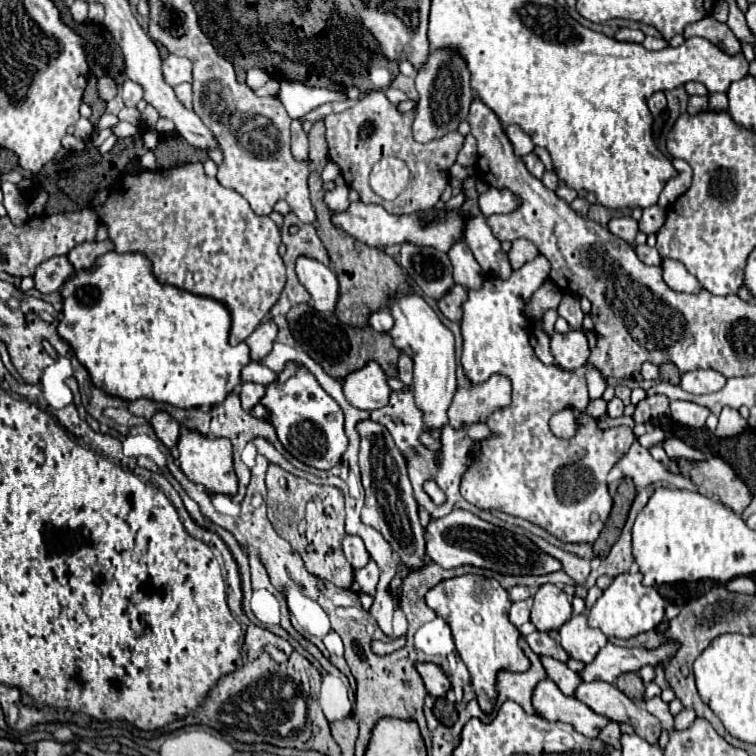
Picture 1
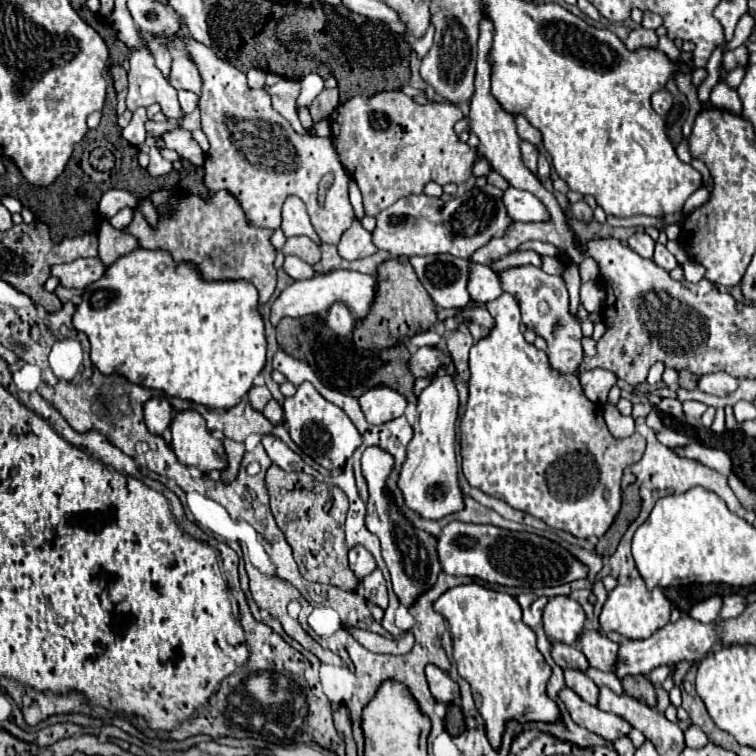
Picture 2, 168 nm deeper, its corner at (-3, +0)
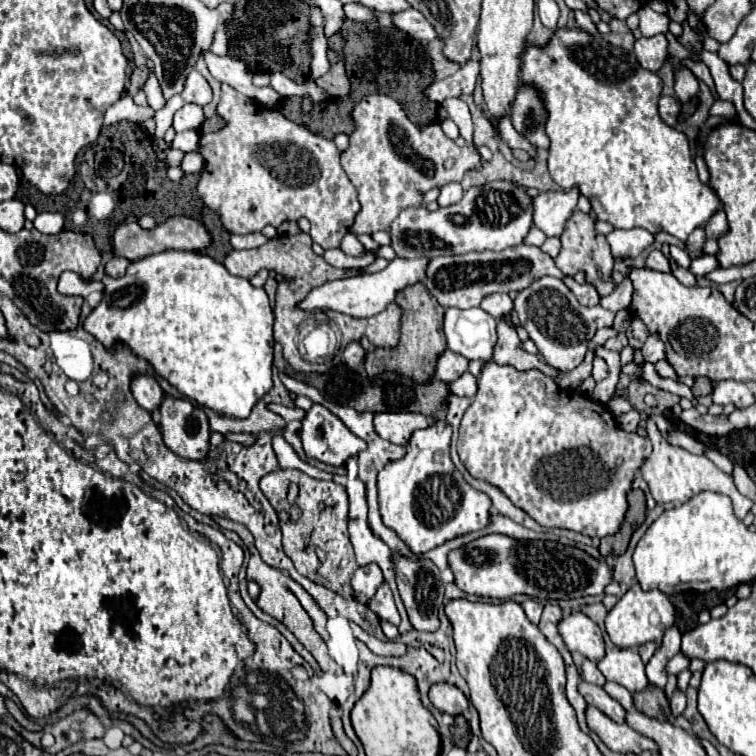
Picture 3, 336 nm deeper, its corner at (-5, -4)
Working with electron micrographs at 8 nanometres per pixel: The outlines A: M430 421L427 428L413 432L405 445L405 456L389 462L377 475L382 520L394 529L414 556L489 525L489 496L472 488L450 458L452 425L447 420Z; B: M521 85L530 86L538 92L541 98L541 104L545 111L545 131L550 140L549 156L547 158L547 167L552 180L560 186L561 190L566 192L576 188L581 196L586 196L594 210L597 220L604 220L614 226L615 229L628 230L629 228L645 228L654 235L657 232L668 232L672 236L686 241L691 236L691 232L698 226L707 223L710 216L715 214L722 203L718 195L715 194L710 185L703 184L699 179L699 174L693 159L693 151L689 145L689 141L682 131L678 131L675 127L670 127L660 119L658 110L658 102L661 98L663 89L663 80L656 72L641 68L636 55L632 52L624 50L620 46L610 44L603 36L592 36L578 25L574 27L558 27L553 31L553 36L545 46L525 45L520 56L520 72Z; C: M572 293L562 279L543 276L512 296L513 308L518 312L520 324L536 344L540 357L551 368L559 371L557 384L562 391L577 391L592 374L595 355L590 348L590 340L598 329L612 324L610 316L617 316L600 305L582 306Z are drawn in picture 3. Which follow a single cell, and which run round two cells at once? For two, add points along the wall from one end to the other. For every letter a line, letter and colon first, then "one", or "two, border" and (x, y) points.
A: one
B: one
C: two, border (589, 347), (578, 365), (560, 374)

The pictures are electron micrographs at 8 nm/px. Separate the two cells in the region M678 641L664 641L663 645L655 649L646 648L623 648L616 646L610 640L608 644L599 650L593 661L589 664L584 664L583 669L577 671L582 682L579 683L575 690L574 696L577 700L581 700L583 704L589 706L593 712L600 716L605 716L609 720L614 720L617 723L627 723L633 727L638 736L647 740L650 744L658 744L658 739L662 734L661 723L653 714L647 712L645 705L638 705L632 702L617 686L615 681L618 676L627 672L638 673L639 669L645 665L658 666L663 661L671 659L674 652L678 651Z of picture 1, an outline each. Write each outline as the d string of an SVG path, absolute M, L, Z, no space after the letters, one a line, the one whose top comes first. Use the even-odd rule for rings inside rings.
M610 640L599 650L593 661L584 664L583 669L577 671L583 682L615 683L618 676L627 672L638 673L645 665L658 666L663 661L671 659L678 651L678 641L664 641L663 645L655 649L623 648L616 646Z
M582 681L574 696L593 712L617 723L627 723L635 729L638 736L650 744L658 744L662 734L659 720L647 712L645 705L635 704L627 698L615 683Z

